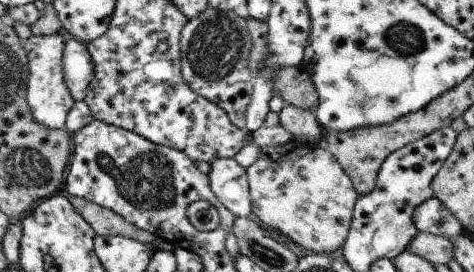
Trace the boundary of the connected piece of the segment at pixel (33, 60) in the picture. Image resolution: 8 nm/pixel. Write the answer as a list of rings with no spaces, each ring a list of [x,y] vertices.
[[[58,32],[48,36],[30,36],[22,42],[28,68],[25,91],[26,104],[28,104],[32,120],[50,130],[65,129],[66,114],[74,102],[69,91],[65,88],[61,72],[61,54],[64,41],[64,34]]]

